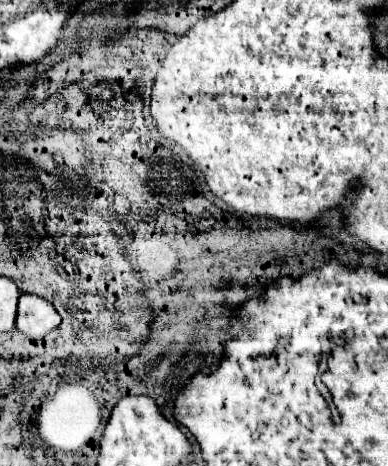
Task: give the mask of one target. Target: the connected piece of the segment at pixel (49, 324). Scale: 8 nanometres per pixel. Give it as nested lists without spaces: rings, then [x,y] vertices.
[[[22,294],[18,302],[16,328],[28,338],[42,338],[60,326],[60,316],[54,306],[38,296]]]

